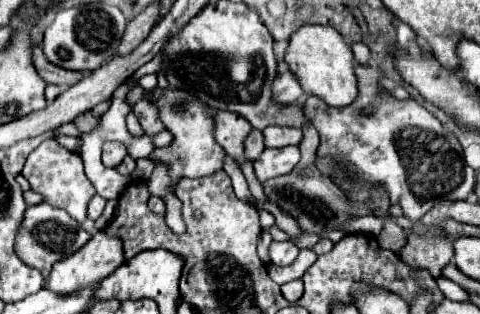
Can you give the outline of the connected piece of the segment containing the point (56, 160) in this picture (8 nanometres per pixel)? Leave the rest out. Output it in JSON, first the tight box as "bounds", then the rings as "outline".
{"bounds":[22,140,96,222],"outline":[[[46,140],[28,156],[22,176],[30,182],[34,192],[38,192],[46,198],[48,204],[52,204],[54,208],[66,210],[78,222],[86,220],[86,208],[88,208],[88,202],[92,200],[92,196],[96,194],[96,190],[94,190],[92,182],[86,178],[82,158],[76,152],[62,148],[56,140]]]}

